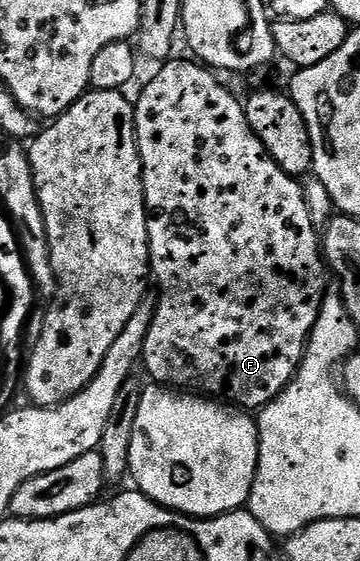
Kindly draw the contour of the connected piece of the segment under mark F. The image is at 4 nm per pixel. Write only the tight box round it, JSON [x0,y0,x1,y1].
[133,58,328,410]

